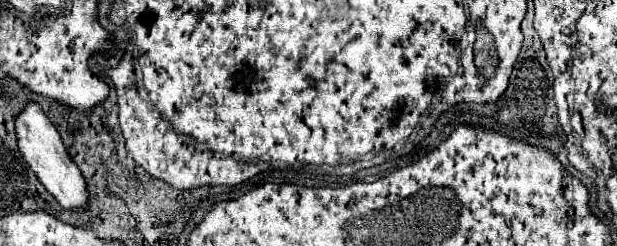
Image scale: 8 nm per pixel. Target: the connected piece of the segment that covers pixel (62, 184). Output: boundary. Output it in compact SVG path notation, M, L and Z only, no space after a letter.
M28 104L26 110L16 118L16 134L18 134L18 148L24 160L28 162L36 178L46 186L46 190L56 198L56 202L64 210L72 210L72 212L88 210L88 190L84 176L68 156L60 134L56 132L54 124L46 118L46 114L40 110L38 104Z

